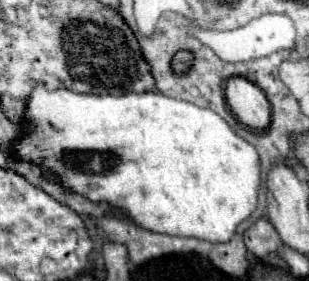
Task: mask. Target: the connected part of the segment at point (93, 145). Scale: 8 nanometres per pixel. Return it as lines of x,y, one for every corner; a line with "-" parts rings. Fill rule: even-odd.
36,88
28,100
26,118
32,122
32,126
26,132
26,136
30,136
30,140
26,140
26,144
18,144
18,152
22,152
22,156
26,156
26,160
46,160
46,164
50,164
50,168
58,168
58,172
62,172
62,176
66,176
66,180
70,180
70,184
74,184
74,188
78,188
78,192
86,192
86,196
90,196
90,200
110,200
110,204
122,204
122,208
126,208
126,212
130,212
130,220
134,220
134,224
146,228
146,230
160,232
160,234
172,234
172,236
194,236
194,238
208,240
208,242
228,242
234,236
236,226
240,222
244,222
256,210
258,190
260,190
258,150
252,144
248,144
244,138
240,138
232,130
232,126
210,108
200,108
200,106
194,106
184,100
174,100
170,96
164,96
162,92
144,92
144,94
130,92
130,94
122,94
122,96
112,96
112,94
96,96
96,94
70,92
66,88
60,88
60,90

